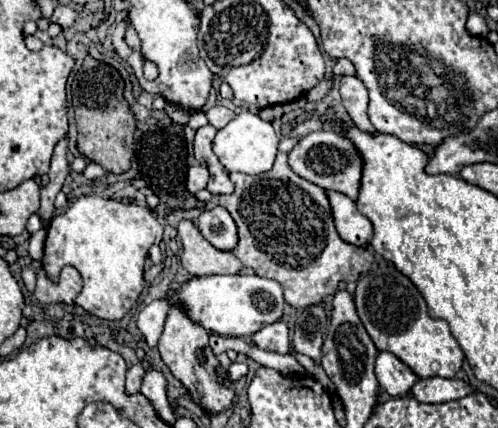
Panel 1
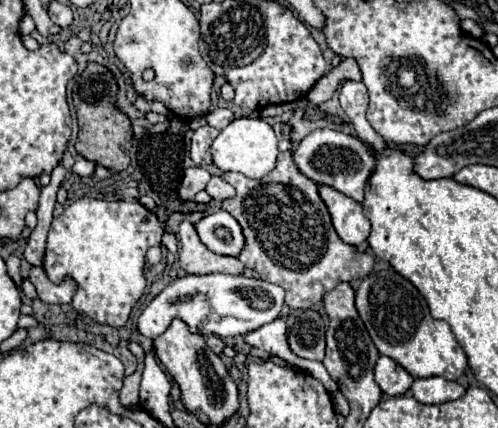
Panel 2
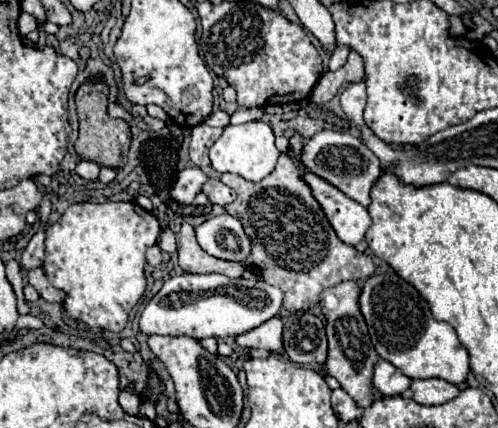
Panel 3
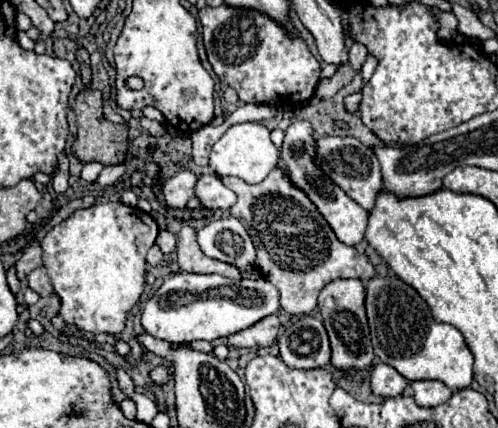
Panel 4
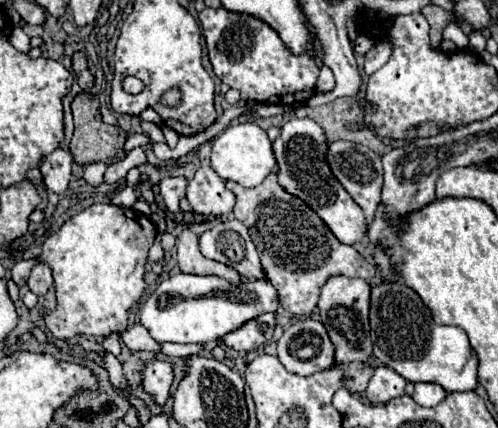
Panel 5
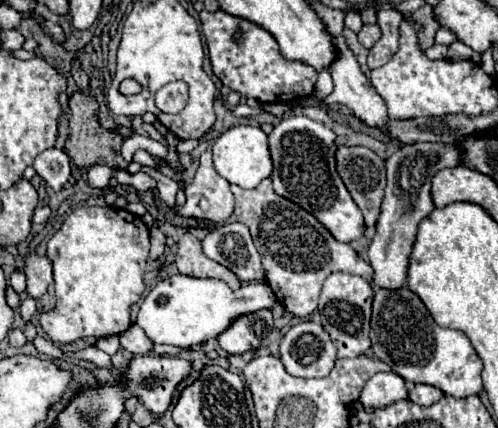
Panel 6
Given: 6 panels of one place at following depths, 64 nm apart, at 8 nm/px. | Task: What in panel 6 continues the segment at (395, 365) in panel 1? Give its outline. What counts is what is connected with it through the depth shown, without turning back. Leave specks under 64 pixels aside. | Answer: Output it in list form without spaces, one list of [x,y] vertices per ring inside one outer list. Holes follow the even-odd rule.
[[[378,372],[374,374],[362,394],[360,394],[360,402],[366,410],[376,410],[376,408],[384,408],[396,400],[408,398],[408,390],[404,386],[404,380],[396,374],[396,372]]]

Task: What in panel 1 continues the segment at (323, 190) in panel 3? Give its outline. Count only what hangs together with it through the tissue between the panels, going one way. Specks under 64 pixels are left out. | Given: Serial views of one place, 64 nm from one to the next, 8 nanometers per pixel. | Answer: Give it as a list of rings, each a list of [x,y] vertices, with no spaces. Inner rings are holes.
[[[328,192],[328,200],[332,206],[334,224],[340,238],[354,246],[368,244],[374,236],[374,228],[372,222],[358,212],[356,202],[340,192]]]

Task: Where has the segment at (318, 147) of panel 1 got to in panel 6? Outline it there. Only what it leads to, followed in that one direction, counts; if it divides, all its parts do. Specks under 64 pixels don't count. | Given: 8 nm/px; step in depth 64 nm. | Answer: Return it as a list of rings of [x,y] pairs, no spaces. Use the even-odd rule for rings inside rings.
[[[338,146],[336,148],[336,170],[346,184],[348,192],[352,194],[354,202],[364,214],[366,226],[374,226],[378,216],[380,216],[380,204],[384,196],[384,186],[386,186],[386,170],[384,170],[384,160],[374,154],[370,148],[362,146]]]

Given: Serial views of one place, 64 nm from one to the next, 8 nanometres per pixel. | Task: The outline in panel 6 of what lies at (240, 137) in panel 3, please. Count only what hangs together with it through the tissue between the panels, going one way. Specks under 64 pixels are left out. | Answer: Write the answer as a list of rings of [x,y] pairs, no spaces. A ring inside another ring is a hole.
[[[240,124],[224,134],[220,134],[212,146],[214,152],[214,168],[226,178],[230,184],[238,184],[240,188],[256,188],[264,178],[272,174],[272,158],[268,150],[268,136],[262,128],[252,124]]]

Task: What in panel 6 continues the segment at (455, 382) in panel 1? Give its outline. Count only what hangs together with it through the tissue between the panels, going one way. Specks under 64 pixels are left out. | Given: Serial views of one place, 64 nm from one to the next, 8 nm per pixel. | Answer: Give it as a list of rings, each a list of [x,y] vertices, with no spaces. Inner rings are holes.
[[[416,384],[416,388],[410,392],[410,400],[420,406],[430,406],[438,402],[442,396],[444,392],[440,392],[440,388],[430,386],[430,384]]]

